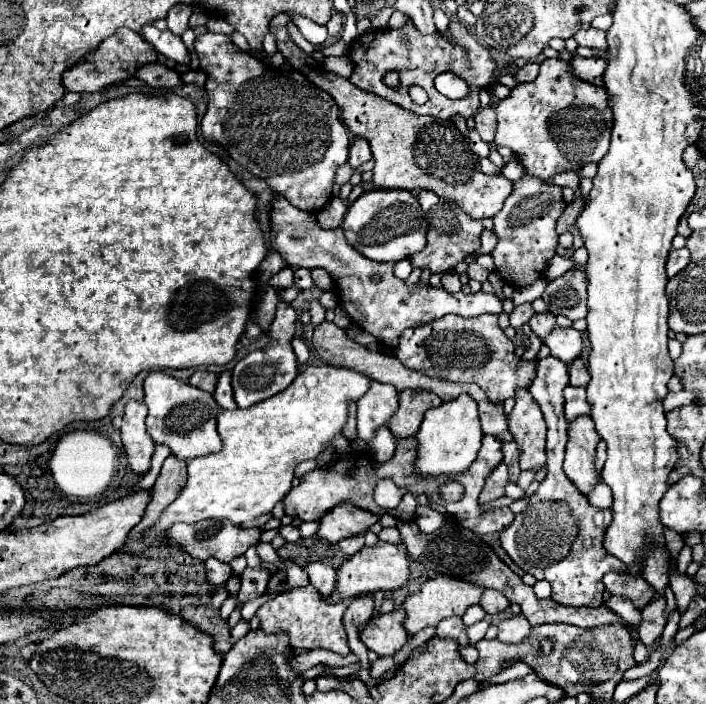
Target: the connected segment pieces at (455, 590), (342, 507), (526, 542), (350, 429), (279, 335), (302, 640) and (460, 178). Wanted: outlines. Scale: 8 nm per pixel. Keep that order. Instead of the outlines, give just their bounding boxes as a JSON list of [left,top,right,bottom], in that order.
[[403,576,485,634],[317,502,379,542],[501,356,643,606],[343,406,357,440],[231,302,297,408],[257,582,351,656],[269,14,513,218]]

